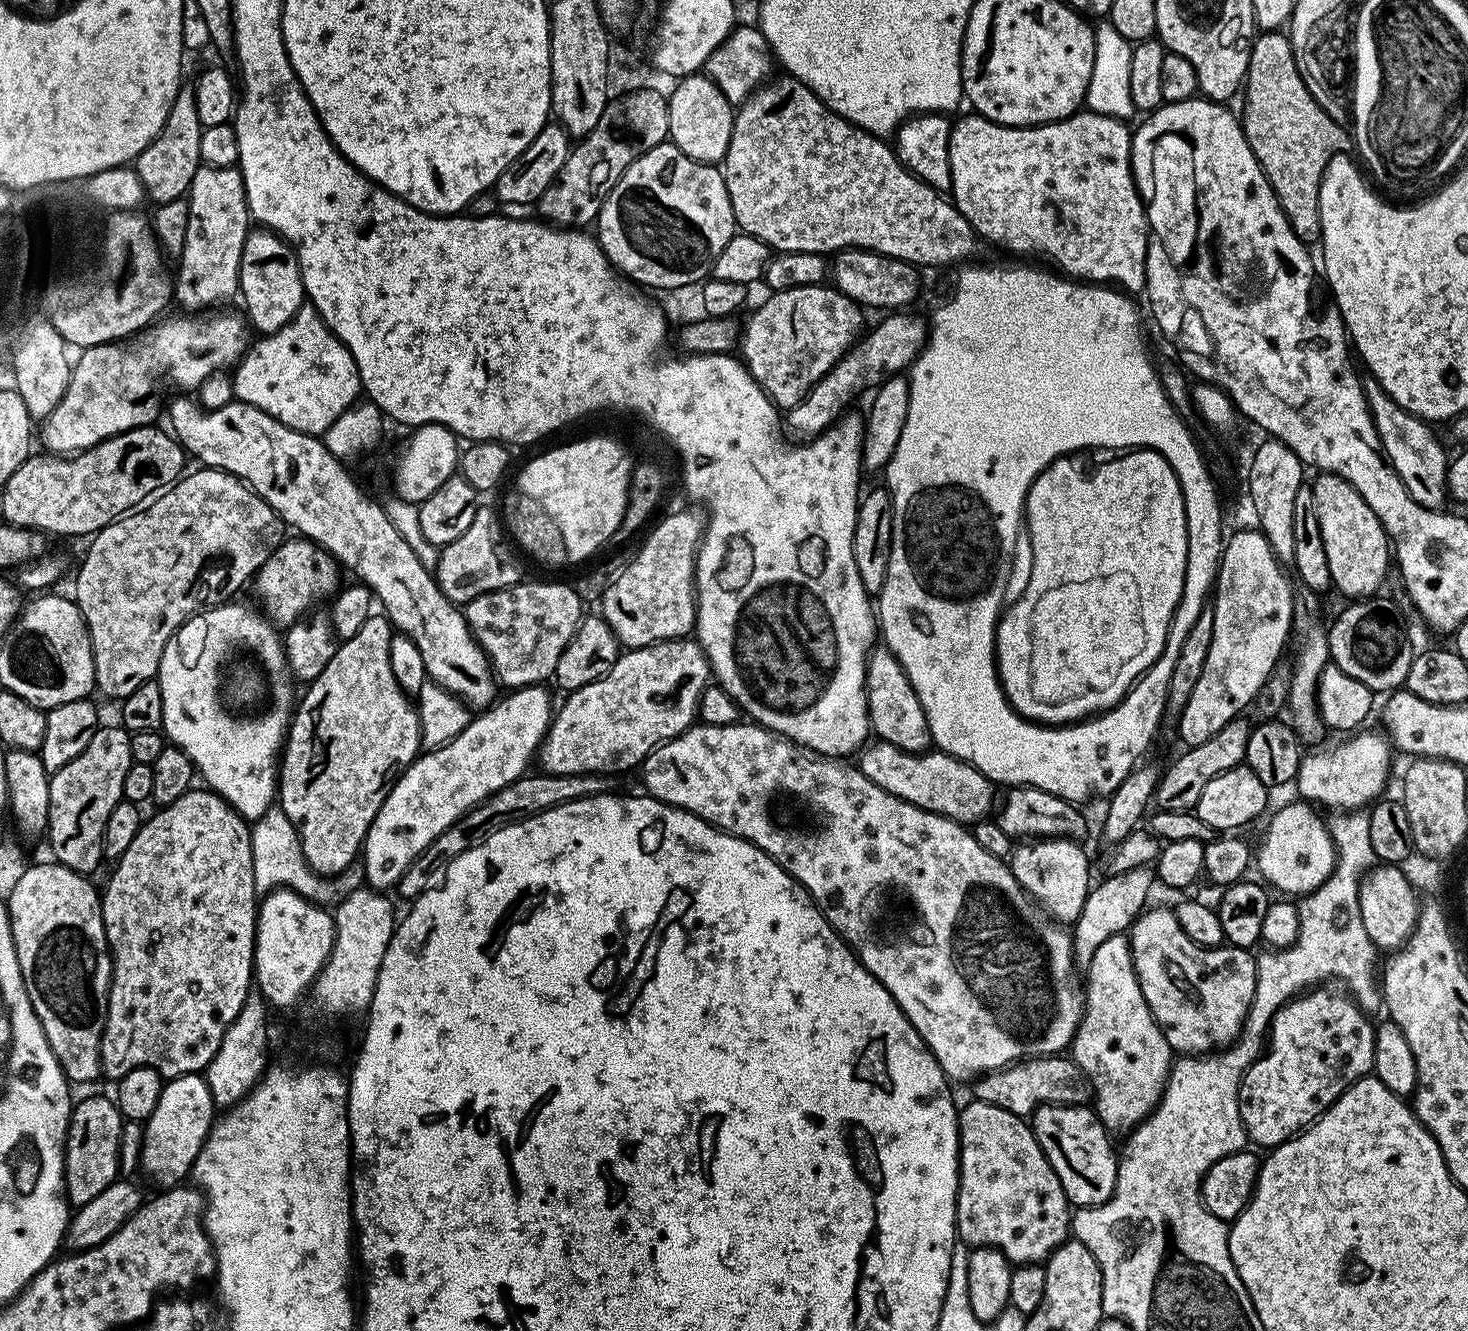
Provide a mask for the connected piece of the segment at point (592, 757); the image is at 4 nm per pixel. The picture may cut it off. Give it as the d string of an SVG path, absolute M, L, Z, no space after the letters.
M681 638L679 640L663 640L660 644L651 644L645 648L634 648L625 651L616 657L614 666L603 676L601 680L590 682L586 686L582 686L576 692L567 693L563 698L564 705L555 709L551 724L548 725L548 732L544 735L544 743L541 744L538 753L538 764L540 760L541 769L550 774L590 774L598 772L601 774L621 774L620 772L628 772L631 768L639 769L644 763L644 759L653 752L660 744L672 740L675 736L693 727L694 721L697 719L700 711L700 694L710 684L710 669L708 659L704 651L700 649L700 645L692 638Z

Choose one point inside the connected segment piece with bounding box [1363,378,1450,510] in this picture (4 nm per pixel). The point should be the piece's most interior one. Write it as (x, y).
(1414, 452)

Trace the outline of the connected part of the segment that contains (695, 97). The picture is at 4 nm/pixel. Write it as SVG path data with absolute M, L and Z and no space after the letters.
M706 74L685 76L677 79L675 84L676 89L672 93L669 91L666 96L671 143L675 144L678 150L682 150L682 154L698 162L719 165L730 146L734 106Z

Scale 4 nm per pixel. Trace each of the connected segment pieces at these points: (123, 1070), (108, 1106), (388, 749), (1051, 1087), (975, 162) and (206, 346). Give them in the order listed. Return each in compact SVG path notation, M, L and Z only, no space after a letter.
M189 790L174 803L156 810L152 817L145 819L138 830L136 840L130 842L126 854L115 861L112 877L108 885L102 888L102 918L108 946L112 954L112 985L108 991L108 1013L104 1023L104 1033L100 1039L100 1070L112 1082L120 1080L135 1068L156 1068L161 1076L185 1076L191 1072L203 1073L208 1063L218 1054L222 1038L238 1010L246 1002L248 993L254 984L254 945L256 943L256 914L258 911L258 893L254 882L252 865L252 833L249 821L245 820L228 805L218 793L211 790L196 792Z
M111 1095L108 1096L88 1096L85 1100L77 1099L72 1110L72 1121L68 1124L68 1140L64 1144L64 1192L69 1205L79 1206L90 1202L90 1198L98 1198L102 1190L111 1186L113 1180L117 1179L120 1171L120 1136L123 1134L125 1119L120 1115L120 1110L116 1106L116 1101Z
M373 614L368 617L367 622L354 634L354 638L343 641L337 647L334 658L326 662L326 670L318 674L318 678L307 685L308 693L304 697L299 697L294 708L294 715L291 724L288 725L288 735L284 741L282 749L282 759L278 764L278 806L290 818L294 830L300 839L302 854L306 858L309 866L315 870L319 876L338 876L341 872L357 863L364 847L364 839L382 806L382 802L388 796L388 790L396 783L396 777L416 759L421 751L420 743L420 714L414 707L413 701L409 699L398 682L394 678L390 664L391 640L394 629L387 616L383 614Z
M1064 1054L1033 1056L997 1070L980 1082L974 1093L975 1099L990 1102L990 1106L1002 1106L1002 1110L1010 1110L1010 1114L1021 1118L1031 1117L1044 1104L1087 1105L1094 1092L1085 1072L1077 1066L1075 1060Z
M1087 110L1055 124L1030 128L1011 128L979 114L971 115L952 125L950 196L977 233L985 241L993 240L1016 252L1045 252L1061 268L1059 271L1069 277L1084 282L1115 282L1125 293L1143 293L1150 229L1145 203L1132 177L1129 125L1113 116Z
M180 314L184 316L172 316L169 320L161 319L159 323L155 325L149 331L149 336L147 334L141 335L139 337L140 345L137 348L120 348L119 343L109 343L96 345L93 348L85 348L83 351L79 353L80 357L75 357L74 363L72 365L72 377L70 378L70 382L66 386L66 394L62 394L62 402L58 402L58 406L54 406L54 410L52 413L46 417L44 421L42 421L41 430L39 429L38 436L44 439L44 444L49 453L52 454L75 454L77 452L84 451L85 448L93 448L95 444L101 444L103 440L108 439L109 436L117 436L119 432L125 432L126 430L130 430L131 428L142 428L153 423L152 420L156 416L156 400L152 395L155 394L156 388L152 383L155 382L159 376L165 376L166 379L169 380L172 384L177 384L180 387L180 390L188 390L184 388L192 388L192 390L199 389L200 385L204 383L206 378L210 378L215 372L222 372L228 369L231 369L233 365L240 360L240 358L244 355L246 351L246 343L244 344L244 328L245 325L235 320L232 316L208 316L205 320L199 320L199 315L196 314Z

